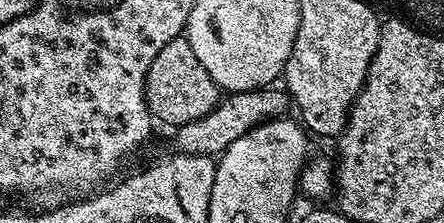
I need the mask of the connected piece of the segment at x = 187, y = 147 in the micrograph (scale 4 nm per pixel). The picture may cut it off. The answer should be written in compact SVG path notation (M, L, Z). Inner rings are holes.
M276 86L255 88L253 92L234 92L225 95L210 114L198 118L189 124L181 124L175 129L177 153L186 156L219 157L227 150L230 142L242 138L254 126L264 123L265 120L279 120L290 108L287 91Z

